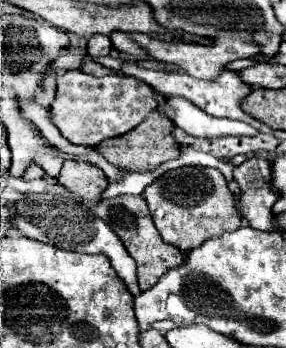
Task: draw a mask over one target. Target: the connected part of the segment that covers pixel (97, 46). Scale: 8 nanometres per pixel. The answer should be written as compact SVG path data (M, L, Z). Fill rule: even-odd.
M94 35L88 41L88 55L92 55L92 57L96 57L96 55L108 55L110 49L112 49L112 41L106 35Z

